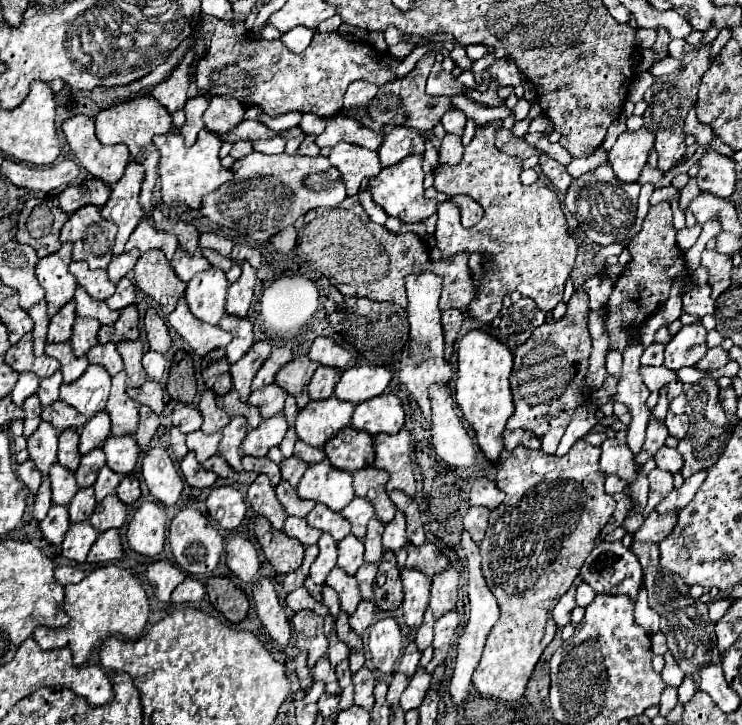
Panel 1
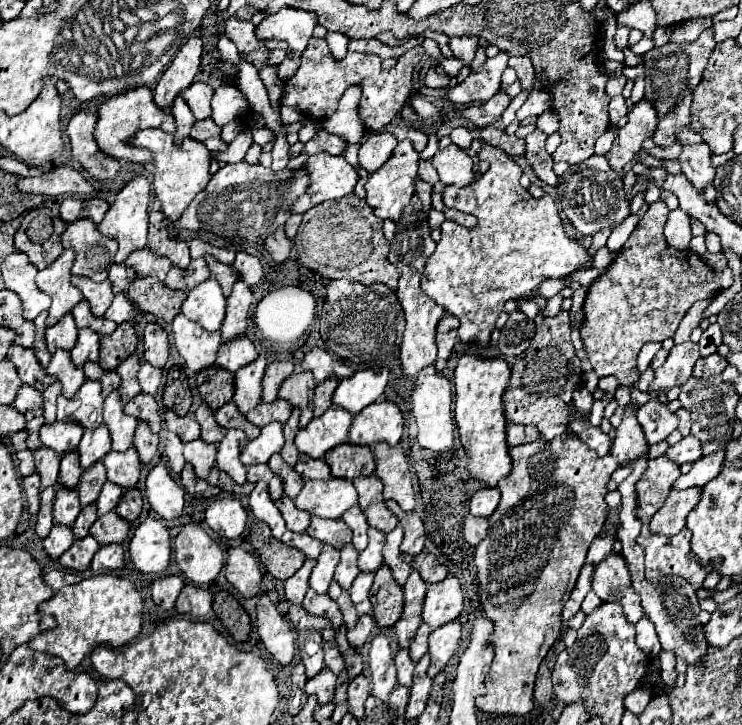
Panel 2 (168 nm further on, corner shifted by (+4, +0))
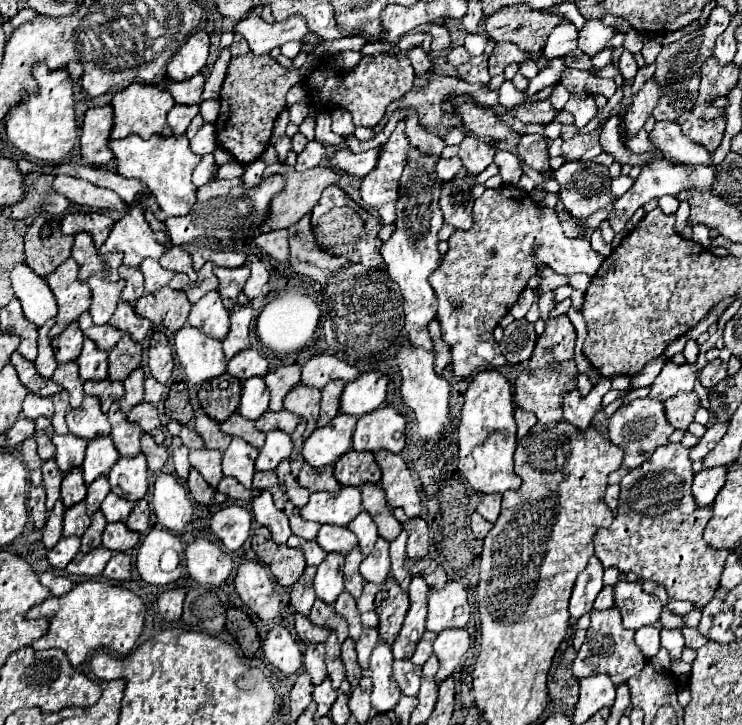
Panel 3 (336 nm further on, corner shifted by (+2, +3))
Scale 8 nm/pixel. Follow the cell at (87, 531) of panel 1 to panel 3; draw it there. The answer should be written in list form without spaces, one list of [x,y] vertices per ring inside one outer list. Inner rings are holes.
[[[104,546],[100,548],[92,548],[92,552],[78,552],[70,564],[66,566],[66,572],[70,574],[80,574],[80,576],[98,576],[102,574],[104,566],[108,564],[112,552]]]

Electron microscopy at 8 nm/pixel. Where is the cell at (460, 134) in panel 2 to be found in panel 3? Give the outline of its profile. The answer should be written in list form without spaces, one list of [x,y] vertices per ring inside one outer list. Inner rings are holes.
[[[466,134],[466,138],[462,140],[460,144],[460,152],[458,156],[462,158],[462,164],[464,168],[468,170],[470,176],[476,176],[480,174],[488,164],[492,164],[492,158],[494,158],[494,146],[486,144],[484,140],[472,136],[472,134]]]

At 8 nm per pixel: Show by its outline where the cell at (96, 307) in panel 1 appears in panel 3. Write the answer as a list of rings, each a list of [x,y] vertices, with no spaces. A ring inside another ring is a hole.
[[[84,312],[80,318],[78,318],[78,326],[80,330],[84,332],[86,338],[94,340],[98,344],[98,348],[102,350],[110,350],[122,336],[122,332],[110,324],[104,324],[104,326],[96,326],[92,324],[92,316],[90,312]]]

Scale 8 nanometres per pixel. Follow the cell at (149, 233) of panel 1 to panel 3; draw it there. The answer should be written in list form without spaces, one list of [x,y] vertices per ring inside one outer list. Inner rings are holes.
[[[144,260],[144,264],[140,264],[140,272],[144,274],[146,292],[154,292],[154,290],[166,286],[174,276],[174,272],[164,270],[156,260]]]

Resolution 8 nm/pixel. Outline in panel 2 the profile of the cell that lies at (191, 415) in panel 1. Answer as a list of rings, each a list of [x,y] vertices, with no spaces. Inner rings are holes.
[[[166,411],[164,421],[166,421],[166,429],[176,433],[182,443],[190,443],[200,437],[198,423],[192,417],[178,417],[174,411]]]

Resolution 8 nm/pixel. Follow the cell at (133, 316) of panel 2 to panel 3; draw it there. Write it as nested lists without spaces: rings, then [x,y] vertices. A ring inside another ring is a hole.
[[[122,300],[116,306],[116,312],[112,314],[110,324],[116,326],[116,328],[120,328],[122,332],[130,334],[132,340],[136,340],[136,342],[142,342],[144,336],[146,336],[146,332],[150,330],[150,322],[144,320],[142,316],[138,316],[134,312],[134,308],[128,302],[122,302]]]

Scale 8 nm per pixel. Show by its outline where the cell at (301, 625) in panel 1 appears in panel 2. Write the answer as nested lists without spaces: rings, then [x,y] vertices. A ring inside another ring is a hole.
[[[304,631],[298,637],[298,649],[302,663],[306,667],[308,679],[316,677],[324,669],[324,651],[322,651],[322,635],[316,631]]]

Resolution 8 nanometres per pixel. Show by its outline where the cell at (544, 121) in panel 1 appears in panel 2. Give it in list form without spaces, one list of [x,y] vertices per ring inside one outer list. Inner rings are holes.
[[[536,129],[534,133],[530,133],[524,141],[526,141],[526,163],[532,167],[532,171],[534,171],[534,175],[540,179],[540,181],[544,181],[546,185],[556,185],[558,183],[558,177],[554,175],[554,171],[552,171],[552,165],[554,165],[554,161],[552,161],[552,157],[546,153],[546,149],[544,149],[544,145],[546,145],[546,133],[542,133],[540,129]]]

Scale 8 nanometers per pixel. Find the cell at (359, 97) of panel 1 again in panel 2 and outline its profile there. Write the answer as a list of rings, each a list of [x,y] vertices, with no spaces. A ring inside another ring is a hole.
[[[350,87],[346,95],[340,99],[340,105],[334,111],[334,115],[322,123],[328,133],[344,139],[346,143],[360,143],[364,135],[362,121],[358,119],[358,99],[360,91],[356,87]]]

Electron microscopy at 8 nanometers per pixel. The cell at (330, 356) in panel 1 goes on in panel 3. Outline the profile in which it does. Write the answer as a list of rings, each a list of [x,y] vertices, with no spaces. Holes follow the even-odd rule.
[[[318,354],[312,356],[304,366],[302,366],[302,384],[314,386],[314,388],[324,388],[330,380],[344,380],[350,382],[358,378],[358,368],[338,360],[336,356],[330,354]]]

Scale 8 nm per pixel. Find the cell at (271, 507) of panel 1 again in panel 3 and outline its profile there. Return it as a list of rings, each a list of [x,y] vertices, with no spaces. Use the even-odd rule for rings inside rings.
[[[262,490],[252,500],[252,514],[260,526],[266,526],[272,532],[272,540],[278,544],[286,544],[290,532],[288,516],[284,510],[278,510],[272,502],[272,494],[268,490]]]

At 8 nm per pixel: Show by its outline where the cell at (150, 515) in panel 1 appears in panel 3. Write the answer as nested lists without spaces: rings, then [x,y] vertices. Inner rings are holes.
[[[152,528],[138,546],[136,568],[140,578],[154,586],[174,582],[180,578],[180,568],[176,567],[181,563],[183,551],[184,545],[178,536],[168,530]]]

